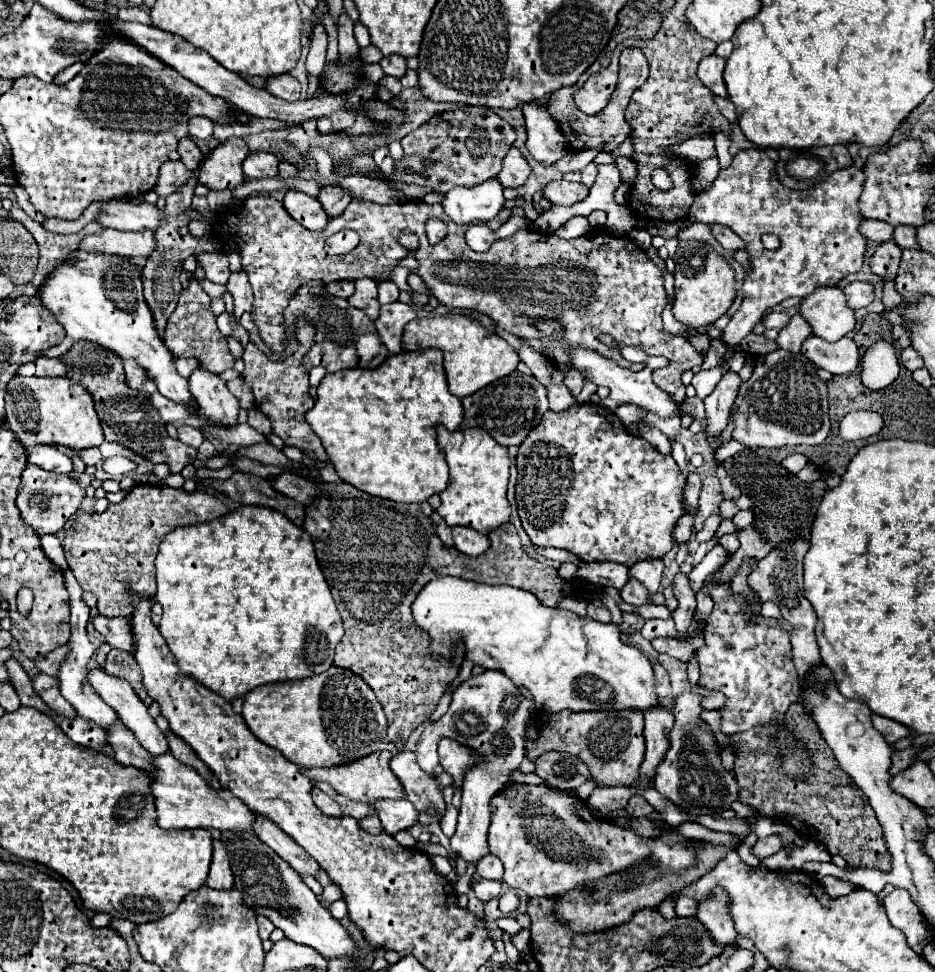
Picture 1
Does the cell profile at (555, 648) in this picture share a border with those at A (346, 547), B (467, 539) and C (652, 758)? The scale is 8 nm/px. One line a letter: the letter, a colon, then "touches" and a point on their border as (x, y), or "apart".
A: touches (474, 581)
B: apart
C: touches (651, 706)

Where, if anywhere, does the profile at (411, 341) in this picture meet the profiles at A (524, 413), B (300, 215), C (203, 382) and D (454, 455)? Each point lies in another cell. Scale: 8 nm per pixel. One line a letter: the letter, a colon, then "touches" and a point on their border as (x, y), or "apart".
A: touches (488, 384)
B: apart
C: apart
D: apart

